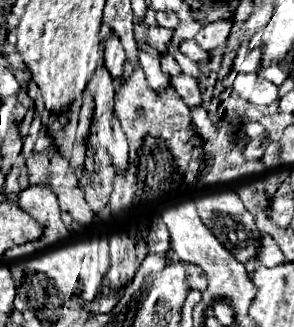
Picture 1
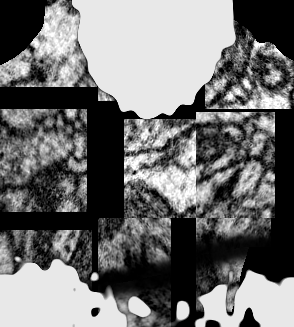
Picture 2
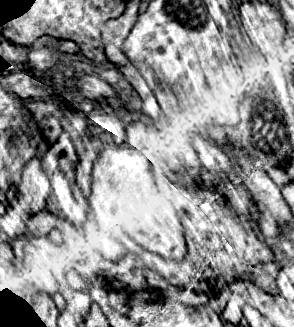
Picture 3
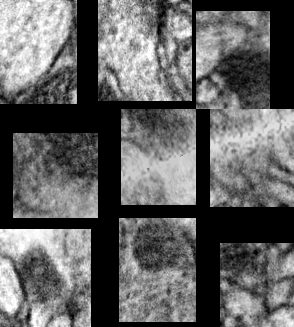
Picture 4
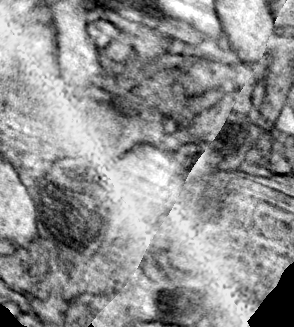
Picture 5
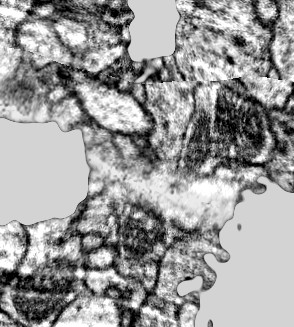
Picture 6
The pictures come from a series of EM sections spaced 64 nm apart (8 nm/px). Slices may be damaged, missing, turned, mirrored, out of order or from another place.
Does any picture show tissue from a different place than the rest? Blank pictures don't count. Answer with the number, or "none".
3

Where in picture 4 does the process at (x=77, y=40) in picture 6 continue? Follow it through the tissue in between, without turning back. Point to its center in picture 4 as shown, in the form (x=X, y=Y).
(x=251, y=16)

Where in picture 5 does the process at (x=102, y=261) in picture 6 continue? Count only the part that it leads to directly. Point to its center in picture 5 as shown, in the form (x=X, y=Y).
(x=272, y=106)

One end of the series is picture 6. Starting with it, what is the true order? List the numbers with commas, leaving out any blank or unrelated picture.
6, 5, 4, 2, 1

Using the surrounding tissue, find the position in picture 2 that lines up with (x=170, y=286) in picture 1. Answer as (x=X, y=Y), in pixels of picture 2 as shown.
(x=223, y=72)

